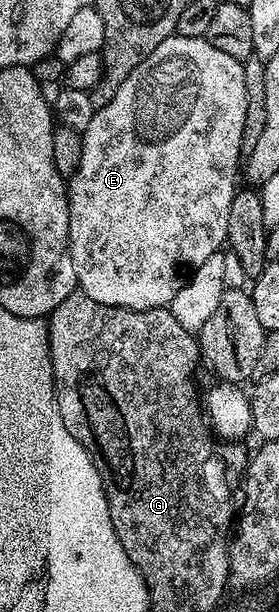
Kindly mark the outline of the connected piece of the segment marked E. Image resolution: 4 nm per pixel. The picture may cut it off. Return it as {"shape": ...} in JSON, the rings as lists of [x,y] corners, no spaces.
{"shape":[[[168,36],[150,56],[145,57],[131,74],[127,74],[123,86],[115,93],[115,98],[107,102],[107,106],[96,109],[87,122],[85,131],[81,133],[83,142],[83,158],[79,158],[79,170],[68,177],[69,189],[69,249],[75,262],[77,287],[86,296],[95,298],[95,302],[130,308],[138,312],[148,308],[163,308],[173,301],[175,294],[184,286],[193,269],[203,266],[211,254],[222,251],[227,244],[227,217],[231,211],[231,198],[236,194],[239,173],[243,168],[240,146],[243,137],[243,122],[247,111],[247,91],[244,86],[244,63],[231,58],[231,54],[223,54],[223,50],[215,50],[208,38],[200,36]]]}

